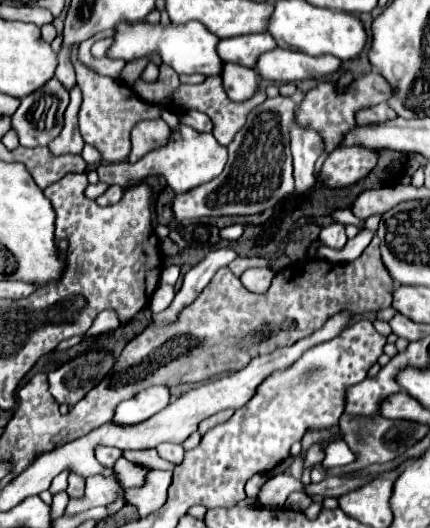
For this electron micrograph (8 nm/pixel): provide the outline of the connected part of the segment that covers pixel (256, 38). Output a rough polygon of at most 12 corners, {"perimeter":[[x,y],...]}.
{"perimeter":[[268,32],[224,38],[216,50],[224,62],[250,68],[276,42]]}

